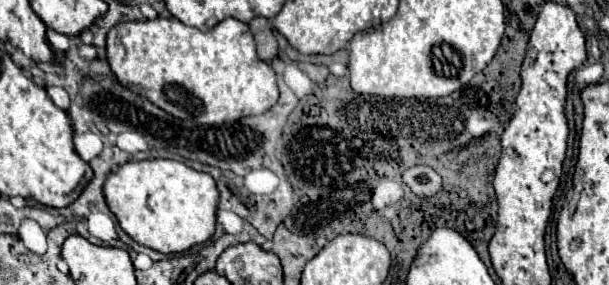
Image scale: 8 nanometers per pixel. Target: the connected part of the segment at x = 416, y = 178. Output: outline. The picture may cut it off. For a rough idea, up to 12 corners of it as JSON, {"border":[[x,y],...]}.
{"border":[[412,166],[402,180],[422,198],[442,188],[442,178],[430,166]]}

